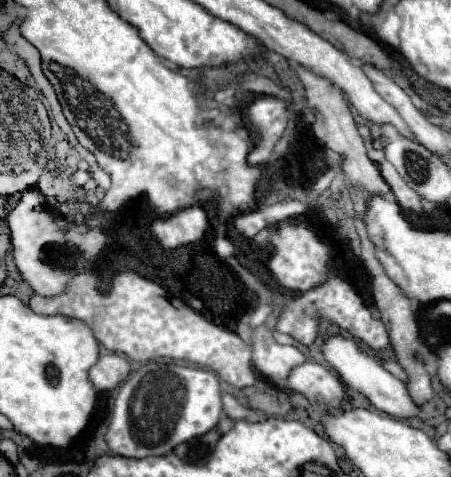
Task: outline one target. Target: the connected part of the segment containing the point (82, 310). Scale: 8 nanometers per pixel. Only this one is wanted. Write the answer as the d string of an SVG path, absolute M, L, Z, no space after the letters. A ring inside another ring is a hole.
M133 270L119 272L113 278L107 294L99 292L93 282L89 282L89 274L75 274L75 278L67 282L67 290L63 290L63 294L55 294L55 298L33 294L29 308L41 316L63 314L83 320L107 350L123 352L137 362L147 362L153 358L187 360L207 366L209 370L217 372L219 378L237 388L255 386L259 380L251 362L251 346L247 346L235 332L221 328L203 314L201 316L187 303L171 296L163 286L139 276ZM163 346L167 346L167 352L163 352Z

